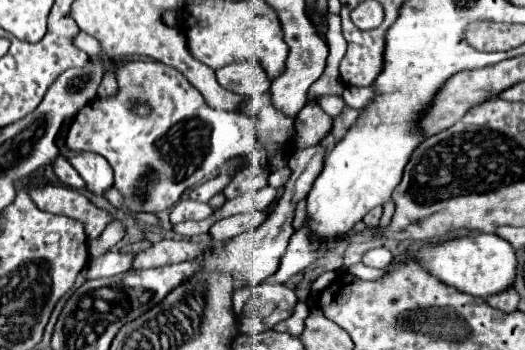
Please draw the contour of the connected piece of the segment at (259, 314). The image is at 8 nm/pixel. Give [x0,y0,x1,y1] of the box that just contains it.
[232,282,298,334]

